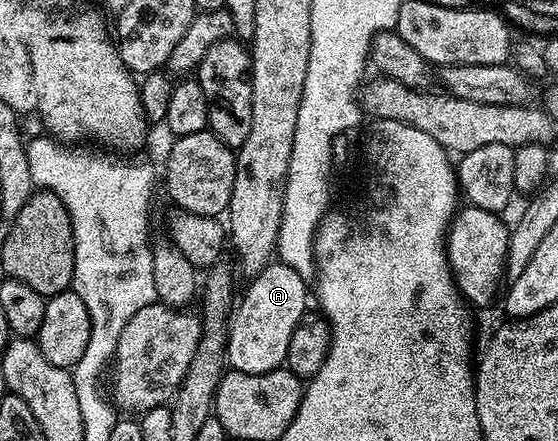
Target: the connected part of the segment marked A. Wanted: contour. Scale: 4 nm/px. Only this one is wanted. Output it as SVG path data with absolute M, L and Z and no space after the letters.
M270 261L260 267L249 282L245 295L240 295L229 319L229 343L227 362L232 369L252 374L266 374L285 366L287 344L291 342L291 332L295 332L301 319L306 317L305 282L306 275L295 272L285 262Z

